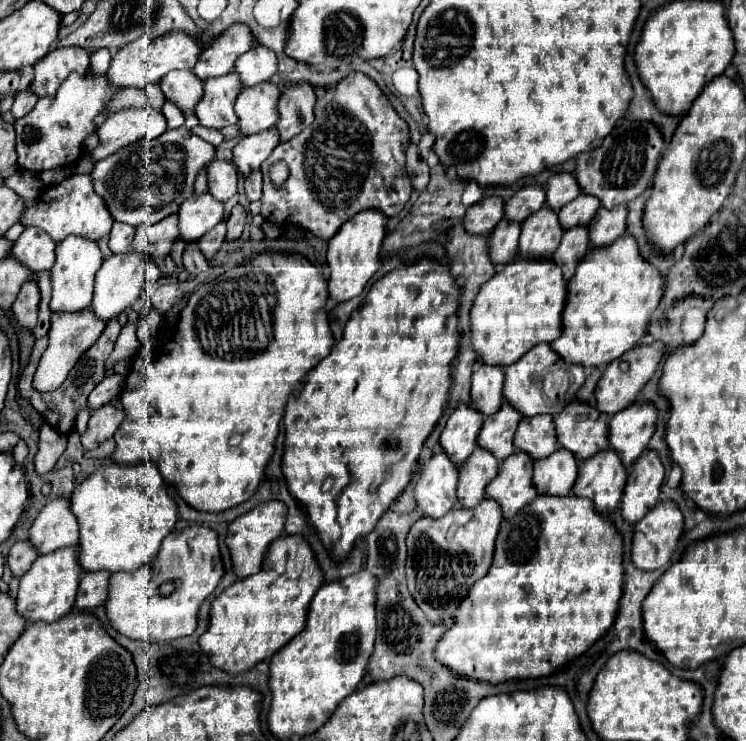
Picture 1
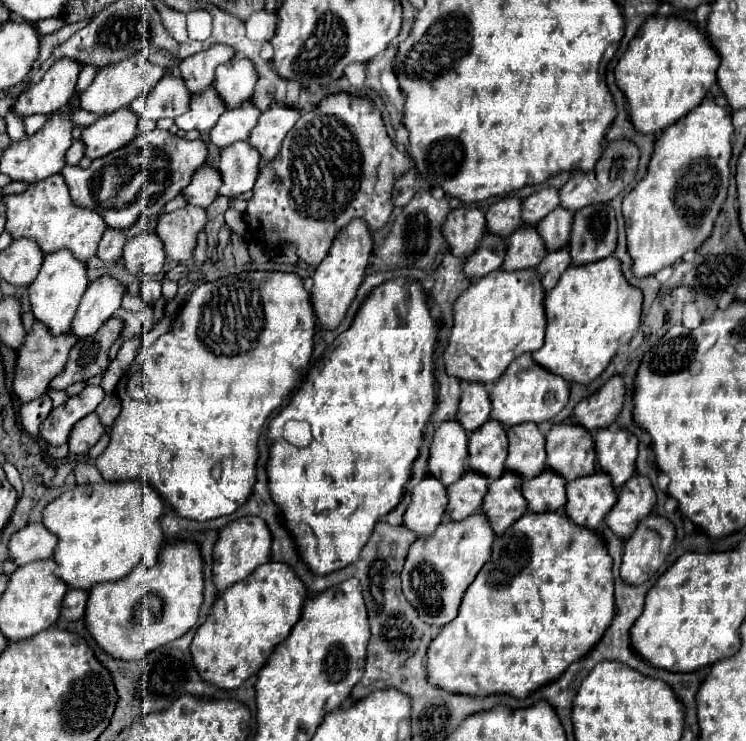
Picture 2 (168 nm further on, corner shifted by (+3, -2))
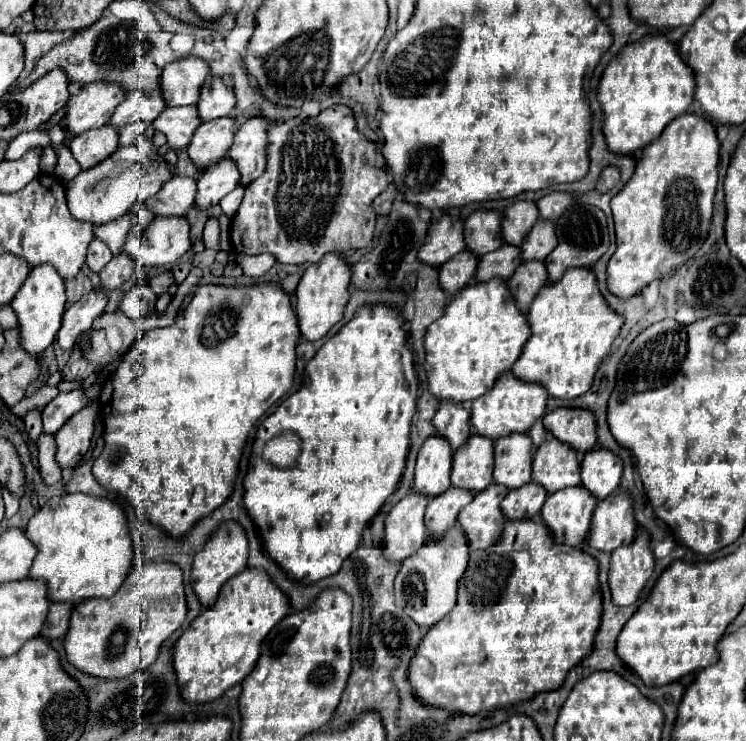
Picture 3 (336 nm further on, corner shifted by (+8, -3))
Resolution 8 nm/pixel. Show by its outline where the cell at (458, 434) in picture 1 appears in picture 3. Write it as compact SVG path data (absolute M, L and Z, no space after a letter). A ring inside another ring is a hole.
M432 435L424 441L414 475L414 491L436 497L444 493L452 481L452 449L448 449L448 441L440 441L440 437Z

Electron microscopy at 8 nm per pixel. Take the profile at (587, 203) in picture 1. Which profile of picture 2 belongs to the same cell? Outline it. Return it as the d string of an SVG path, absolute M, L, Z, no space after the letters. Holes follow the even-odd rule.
M555 208L553 212L549 212L549 216L545 216L545 220L541 220L541 224L537 224L537 232L547 252L561 250L567 246L571 222L573 222L573 214L569 210Z

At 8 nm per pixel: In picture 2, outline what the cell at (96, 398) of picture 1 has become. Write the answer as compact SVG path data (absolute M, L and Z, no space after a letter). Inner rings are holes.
M85 386L77 396L67 398L63 406L57 406L49 412L47 420L41 424L41 436L55 446L65 444L75 422L95 412L103 396L105 392L101 386Z

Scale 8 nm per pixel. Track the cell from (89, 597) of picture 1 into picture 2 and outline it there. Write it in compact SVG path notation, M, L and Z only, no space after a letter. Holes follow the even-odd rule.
M73 588L67 590L61 606L61 618L67 622L75 622L83 618L85 614L85 604L87 604L87 592L73 592Z

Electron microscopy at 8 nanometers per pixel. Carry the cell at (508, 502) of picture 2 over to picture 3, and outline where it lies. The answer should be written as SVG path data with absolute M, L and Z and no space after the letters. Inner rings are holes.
M492 483L460 511L458 521L472 549L488 549L488 545L494 545L500 539L506 523L506 515L500 503L508 495L508 491L510 489L504 489L504 485Z

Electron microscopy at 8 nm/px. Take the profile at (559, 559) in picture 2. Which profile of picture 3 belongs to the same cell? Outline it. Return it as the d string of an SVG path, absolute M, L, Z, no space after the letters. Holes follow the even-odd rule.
M534 519L508 521L498 545L490 551L472 551L468 569L460 581L458 603L452 613L432 625L420 641L420 647L410 661L408 679L414 693L424 703L452 713L474 715L514 705L518 701L532 699L540 691L558 689L568 671L592 651L598 627L598 561L580 549L556 544L544 523Z

